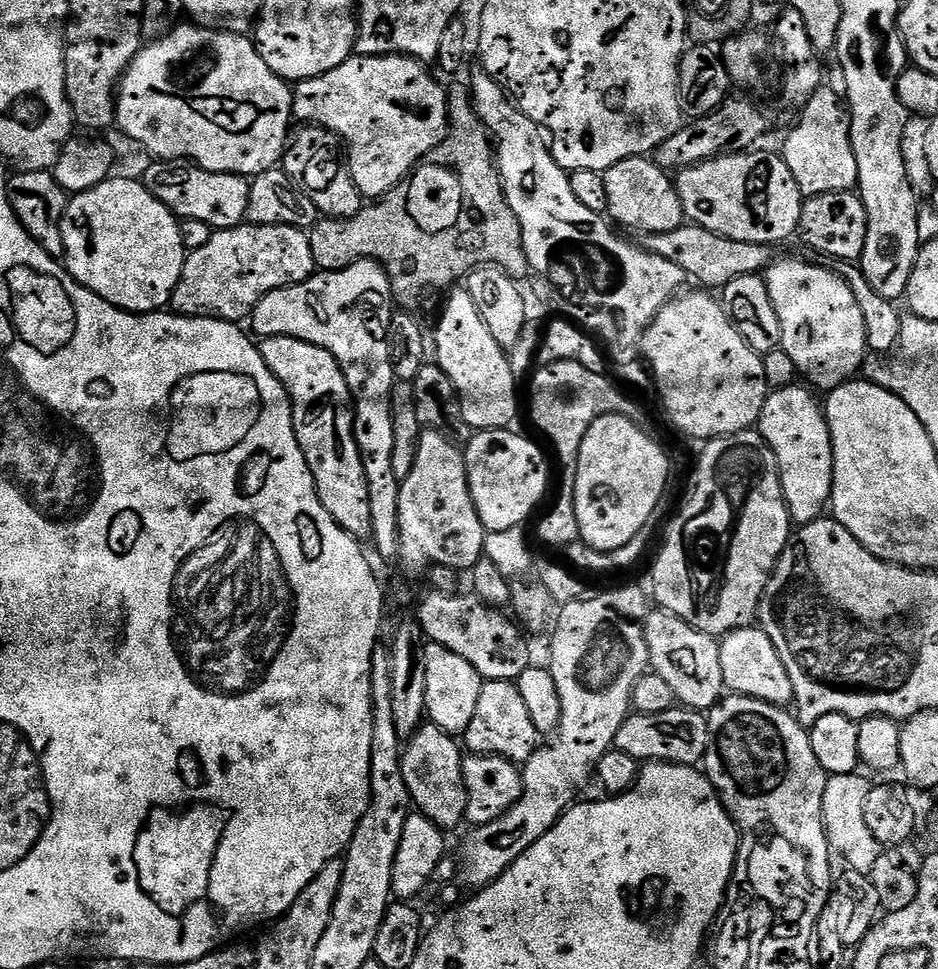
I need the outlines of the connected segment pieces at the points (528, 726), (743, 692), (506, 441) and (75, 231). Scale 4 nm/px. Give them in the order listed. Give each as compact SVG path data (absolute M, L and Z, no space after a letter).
M485 680L474 718L464 731L462 744L469 753L477 756L501 756L517 766L524 765L536 753L538 733L530 718L530 710L526 710L526 702L513 681Z
M759 626L739 628L729 632L719 641L722 658L722 678L724 687L729 693L737 696L758 698L762 702L791 705L794 701L794 686L790 682L790 674L786 674L786 666L774 650L774 642Z
M508 428L477 431L468 448L463 449L470 494L485 533L523 525L548 488L548 464L543 450L512 431Z
M109 178L85 192L73 195L62 222L63 259L68 272L82 286L98 294L123 312L158 312L167 309L182 278L186 249L180 233L180 220L139 179Z

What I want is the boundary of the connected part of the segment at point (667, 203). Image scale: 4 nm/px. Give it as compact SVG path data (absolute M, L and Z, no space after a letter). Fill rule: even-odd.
M648 156L626 158L604 173L604 181L608 203L607 215L621 229L629 228L632 232L648 236L666 234L686 224L684 207L676 193L673 177L661 168L655 159Z

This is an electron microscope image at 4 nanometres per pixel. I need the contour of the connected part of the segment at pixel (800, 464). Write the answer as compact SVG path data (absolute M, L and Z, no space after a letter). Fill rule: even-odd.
M807 387L773 391L758 421L758 431L774 450L788 515L796 526L812 524L825 515L832 499L834 450L821 401L816 401Z

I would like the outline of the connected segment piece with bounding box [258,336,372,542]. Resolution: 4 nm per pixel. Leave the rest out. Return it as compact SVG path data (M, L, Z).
M265 336L258 347L266 366L287 390L292 402L292 421L298 446L314 474L314 486L322 506L355 540L367 541L372 535L370 494L366 470L352 429L354 405L346 378L325 348L289 336Z

